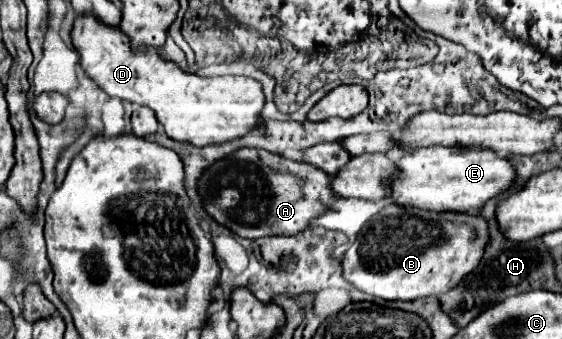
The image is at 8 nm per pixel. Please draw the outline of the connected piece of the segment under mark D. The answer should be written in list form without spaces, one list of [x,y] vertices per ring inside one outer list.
[[[78,16],[76,24],[72,28],[72,44],[76,52],[80,54],[80,66],[88,76],[108,94],[116,96],[126,102],[148,106],[156,112],[156,120],[162,124],[164,132],[178,142],[192,142],[192,144],[214,144],[214,142],[226,142],[232,138],[238,138],[246,134],[252,126],[260,122],[258,114],[264,106],[264,94],[260,82],[246,78],[246,76],[214,76],[204,78],[196,74],[186,74],[178,64],[164,60],[154,48],[150,46],[138,46],[132,48],[132,42],[126,34],[122,34],[120,28],[100,28],[92,16]]]

